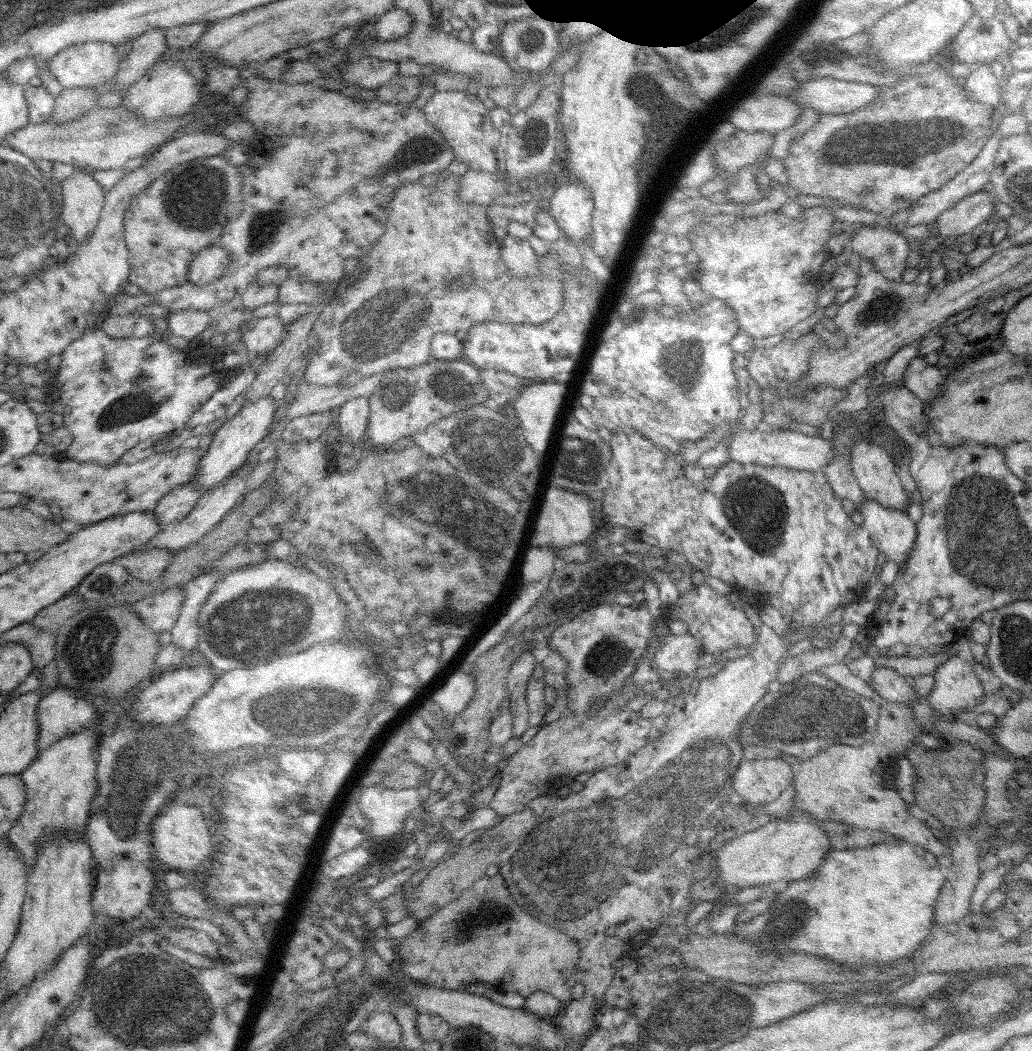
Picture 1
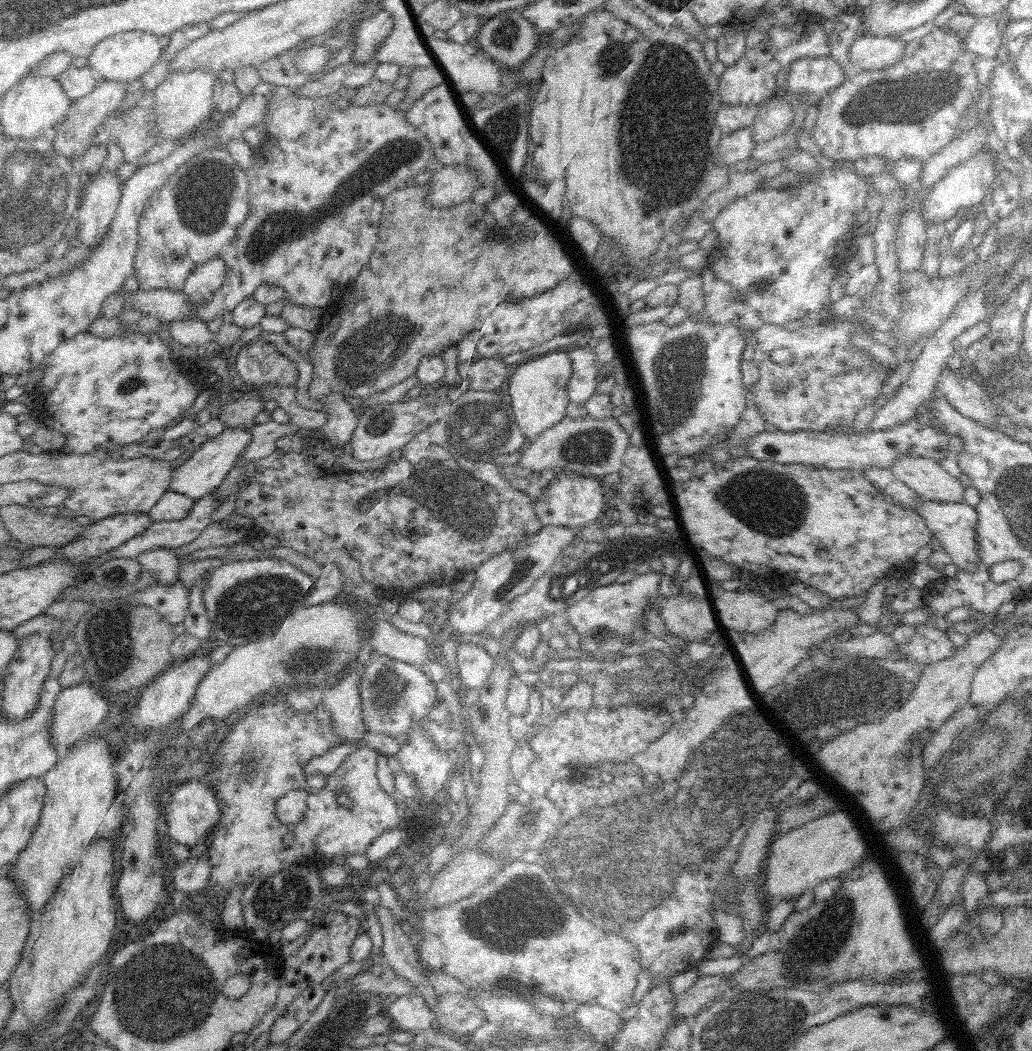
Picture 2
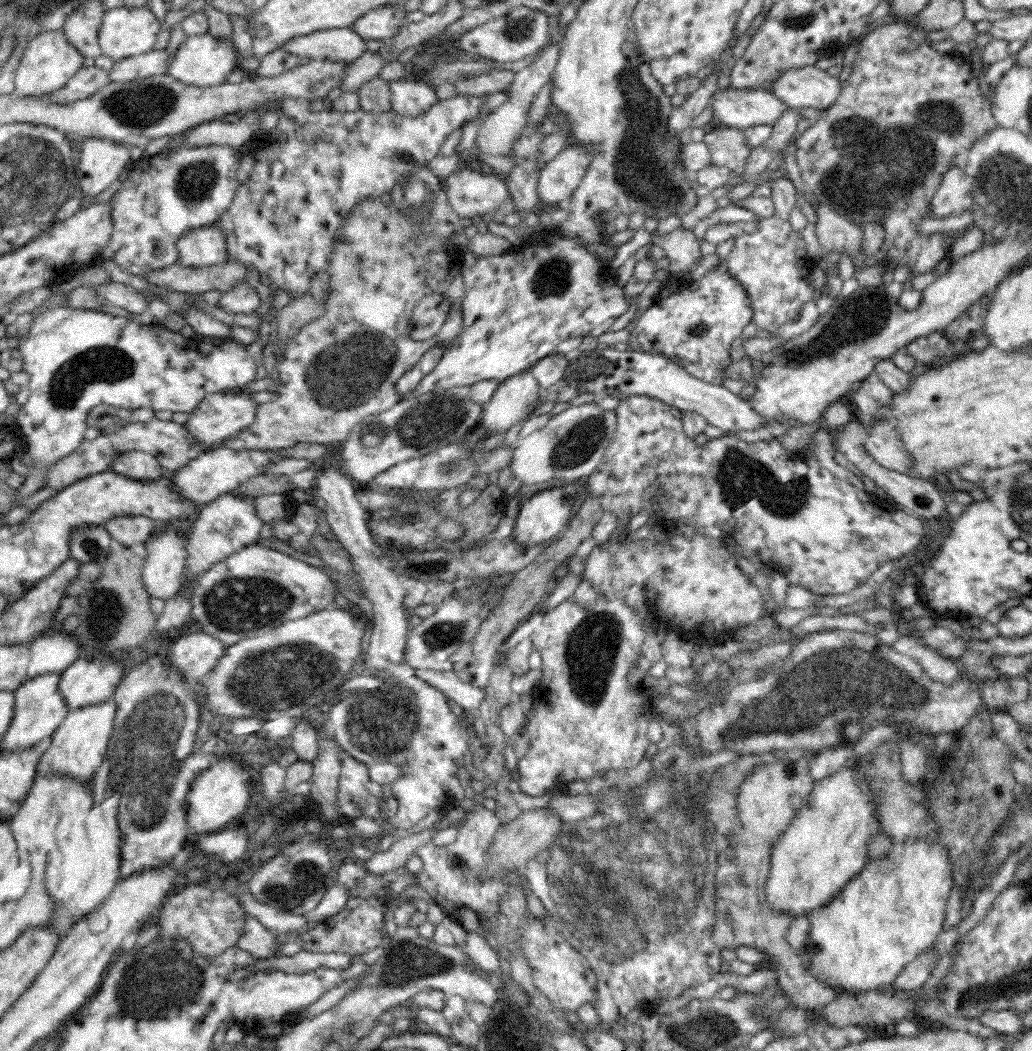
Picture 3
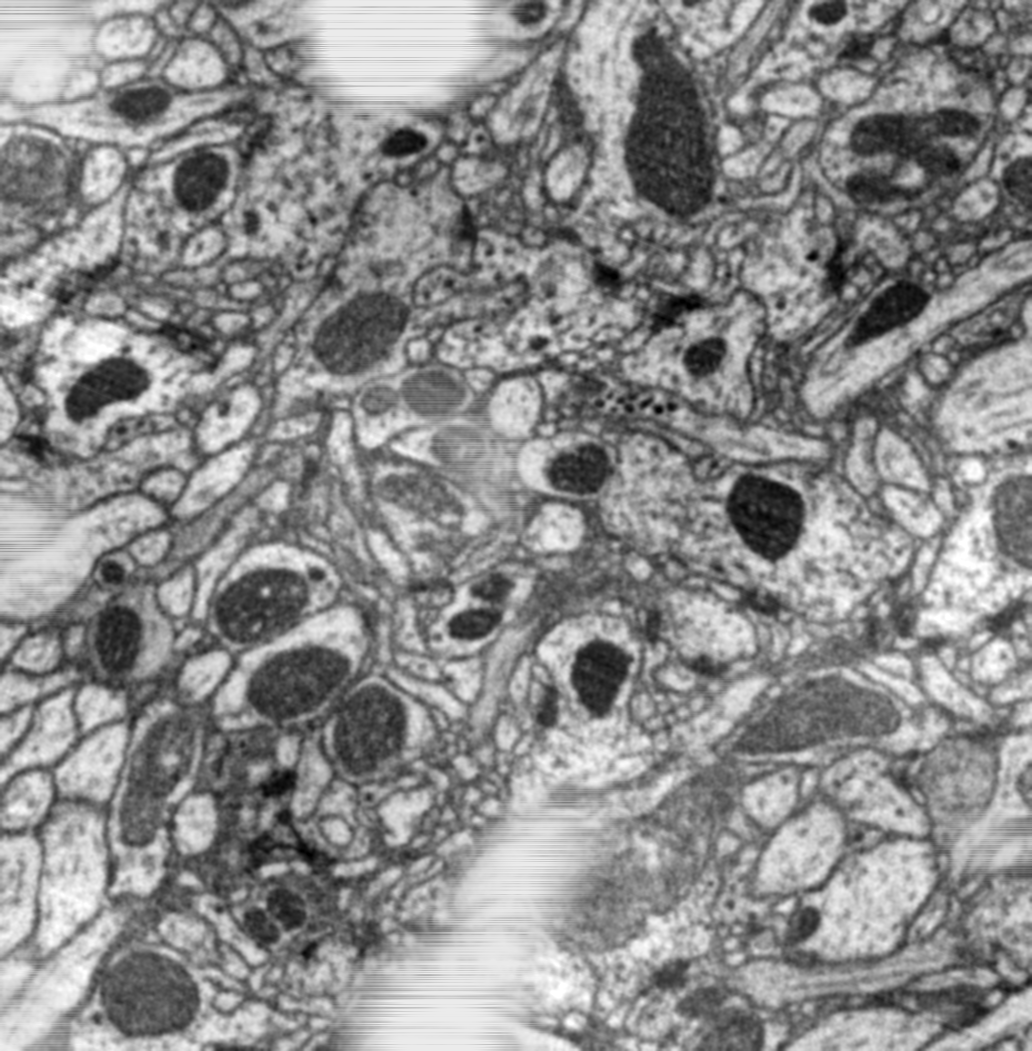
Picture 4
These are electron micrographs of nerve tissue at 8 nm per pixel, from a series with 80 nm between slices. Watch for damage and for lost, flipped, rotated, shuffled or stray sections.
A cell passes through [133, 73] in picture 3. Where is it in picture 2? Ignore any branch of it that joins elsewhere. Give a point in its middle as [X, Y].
[73, 136]

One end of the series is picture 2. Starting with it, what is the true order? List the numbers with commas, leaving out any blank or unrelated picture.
2, 1, 4, 3

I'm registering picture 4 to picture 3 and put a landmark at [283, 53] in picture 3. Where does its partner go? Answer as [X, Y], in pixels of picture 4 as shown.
[287, 49]

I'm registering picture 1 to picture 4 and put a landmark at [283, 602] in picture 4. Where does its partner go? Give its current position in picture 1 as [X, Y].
[288, 624]

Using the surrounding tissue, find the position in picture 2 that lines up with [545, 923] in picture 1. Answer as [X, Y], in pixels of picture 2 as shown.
[595, 929]

